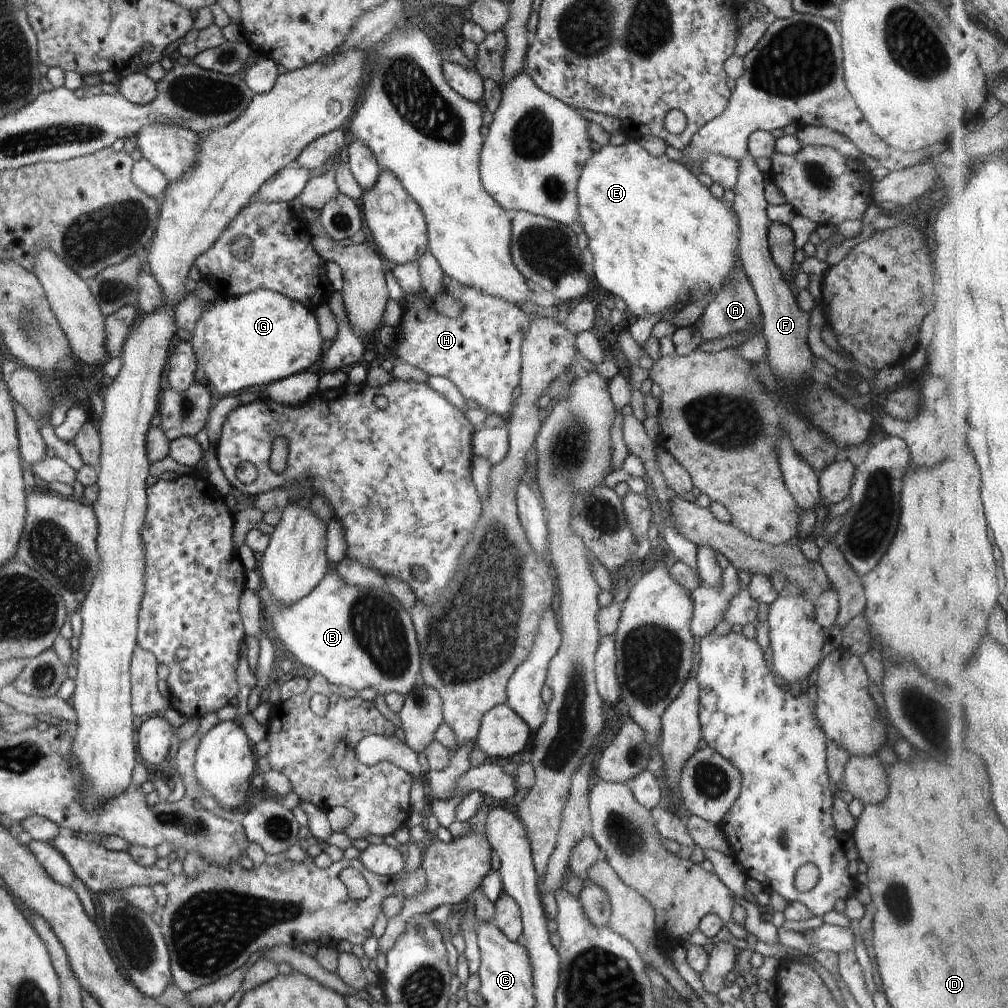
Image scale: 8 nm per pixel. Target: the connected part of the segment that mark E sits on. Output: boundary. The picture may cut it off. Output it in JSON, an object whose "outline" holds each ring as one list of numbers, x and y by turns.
{"outline":[[627,140,623,145,606,145,599,152,595,152,585,164,580,178,578,179,576,196,579,202,579,215,583,224,583,232,587,234,587,246,594,256,594,276,600,283,603,290,613,296,620,296,626,303,628,312,636,318,644,318,652,315,660,315,674,309,676,306,688,305,696,302,699,298,715,292,724,286,724,283,735,271,739,262,739,224,737,214,731,207,727,207,720,199,716,199,710,189,698,181,698,177,682,163,670,160,665,154,662,156,652,156,644,150,638,142]]}

